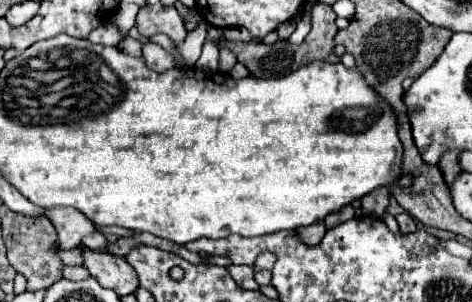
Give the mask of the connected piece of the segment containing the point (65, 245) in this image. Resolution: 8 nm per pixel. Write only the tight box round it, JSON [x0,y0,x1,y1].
[44,207,96,251]

